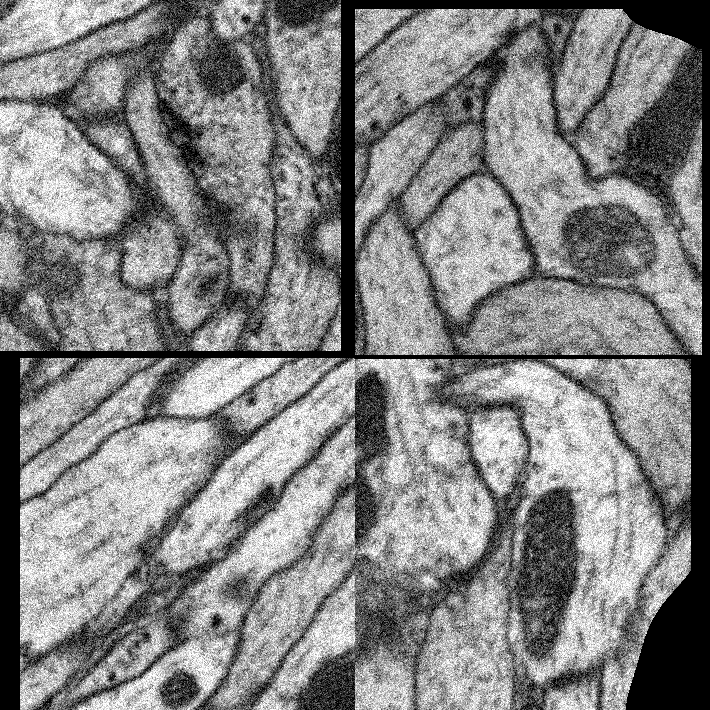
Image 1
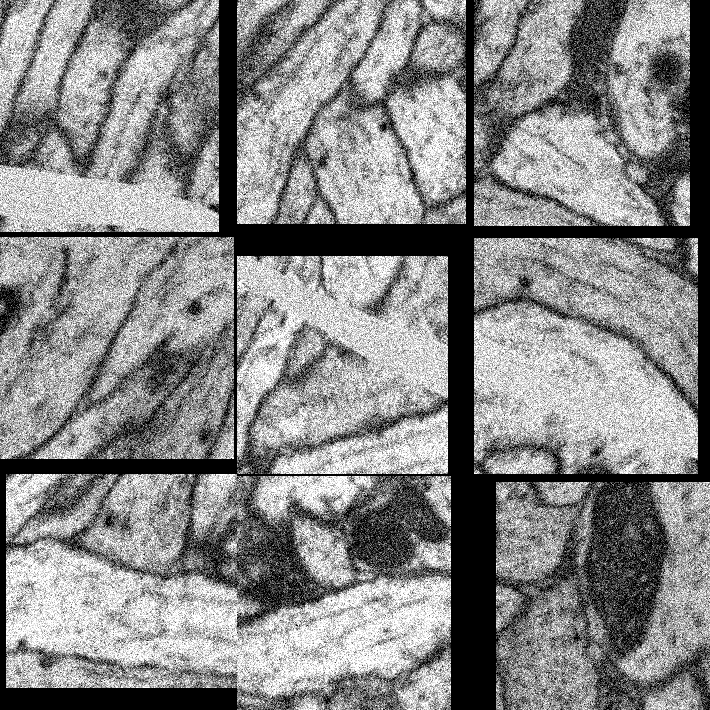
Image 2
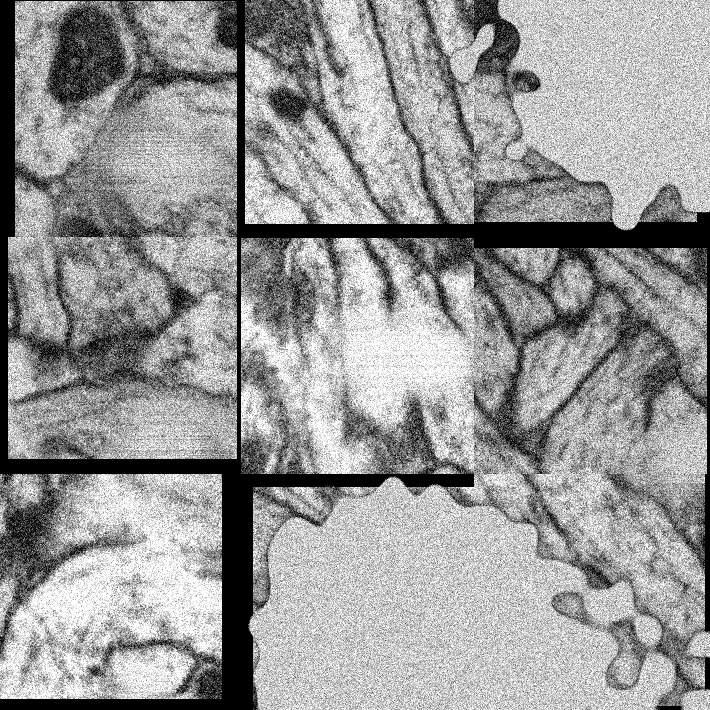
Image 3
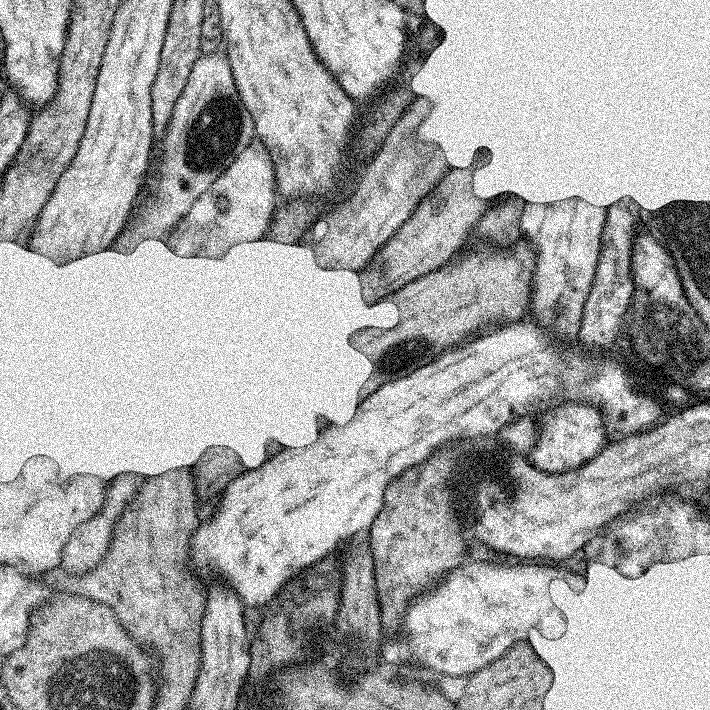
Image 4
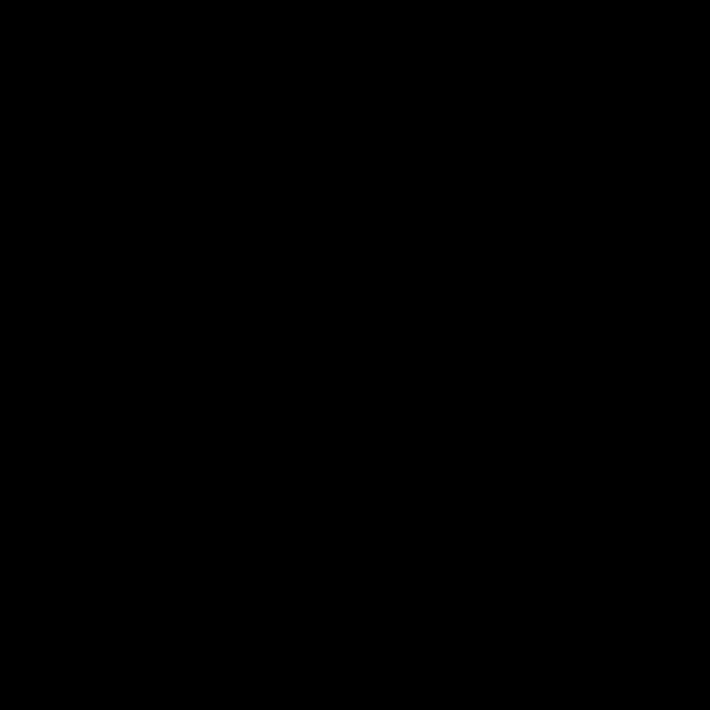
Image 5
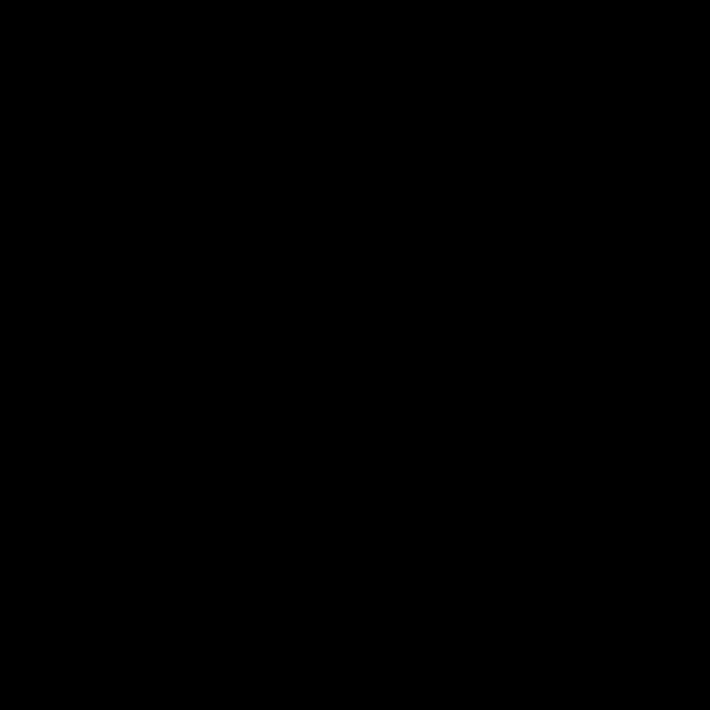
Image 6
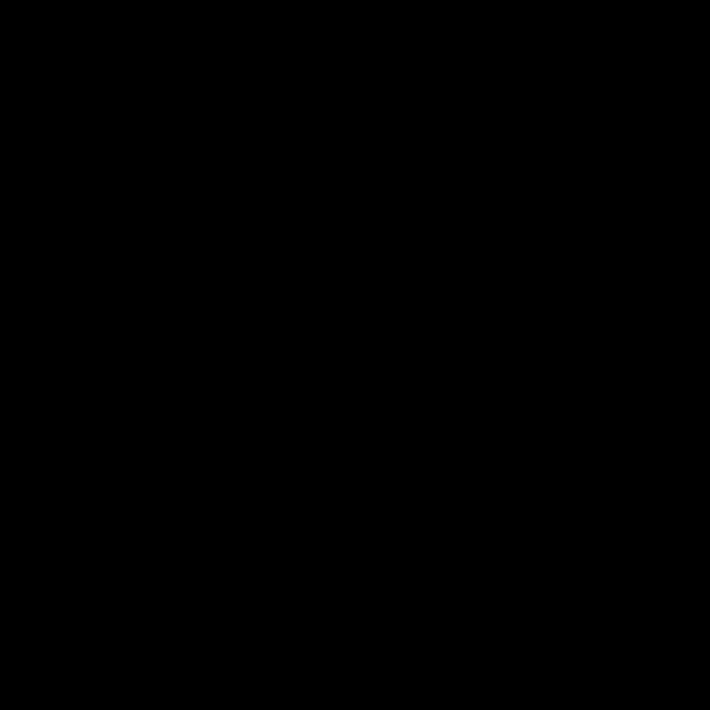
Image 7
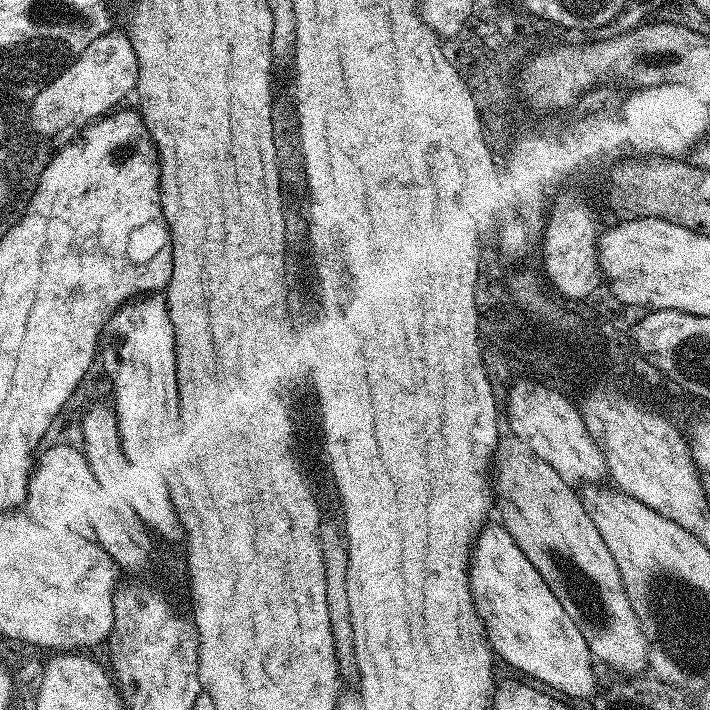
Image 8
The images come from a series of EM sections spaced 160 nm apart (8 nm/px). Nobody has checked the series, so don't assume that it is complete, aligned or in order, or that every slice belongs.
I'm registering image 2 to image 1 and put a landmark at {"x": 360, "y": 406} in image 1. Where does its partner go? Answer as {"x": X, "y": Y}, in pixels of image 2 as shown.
{"x": 358, "y": 464}

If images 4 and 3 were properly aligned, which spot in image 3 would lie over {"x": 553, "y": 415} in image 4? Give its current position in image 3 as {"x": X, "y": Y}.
{"x": 142, "y": 646}

